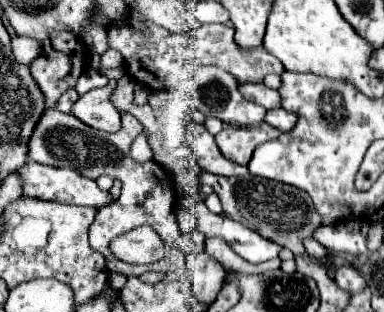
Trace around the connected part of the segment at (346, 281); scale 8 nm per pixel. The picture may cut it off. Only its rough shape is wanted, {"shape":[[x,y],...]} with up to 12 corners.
{"shape":[[338,266],[334,280],[350,294],[366,286],[354,266]]}

